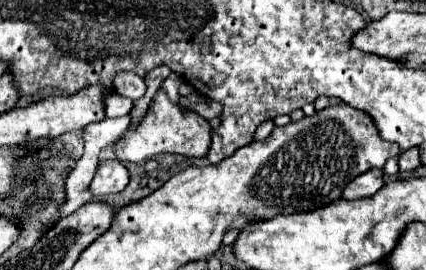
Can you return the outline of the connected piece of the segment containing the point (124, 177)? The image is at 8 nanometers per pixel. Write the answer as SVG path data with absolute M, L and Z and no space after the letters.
M103 160L97 168L89 190L93 196L107 196L121 192L129 184L129 170L119 160Z

